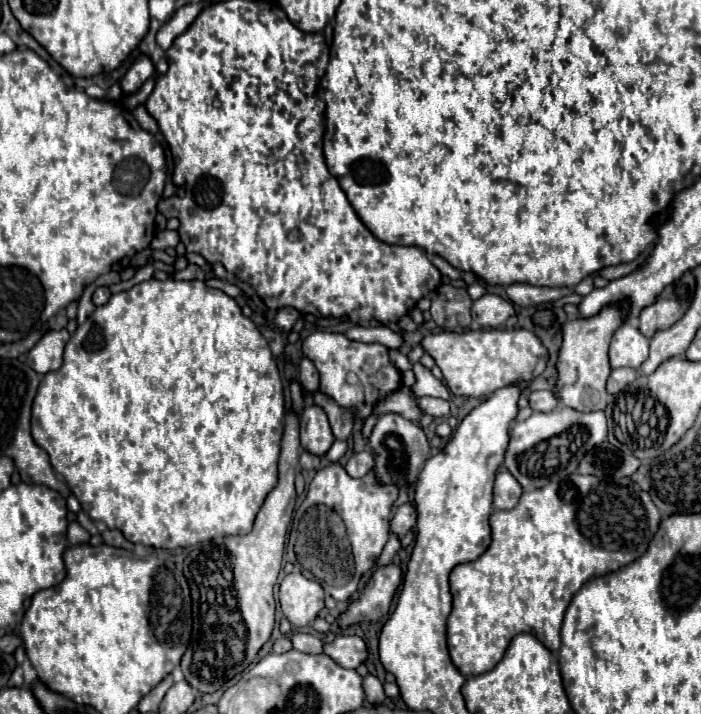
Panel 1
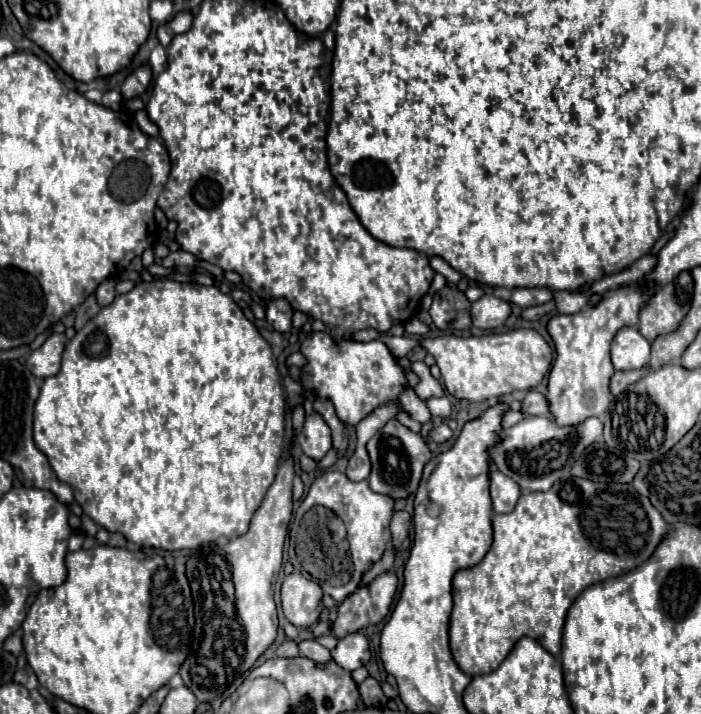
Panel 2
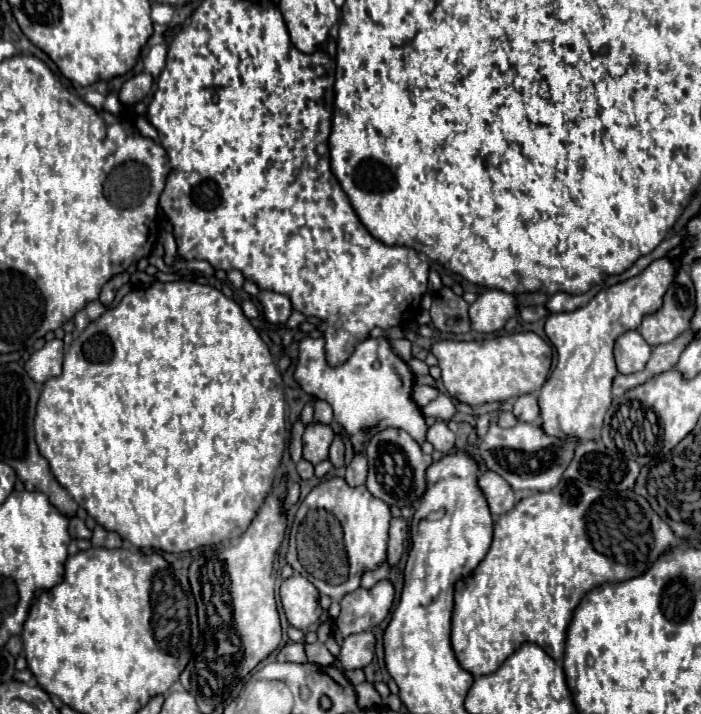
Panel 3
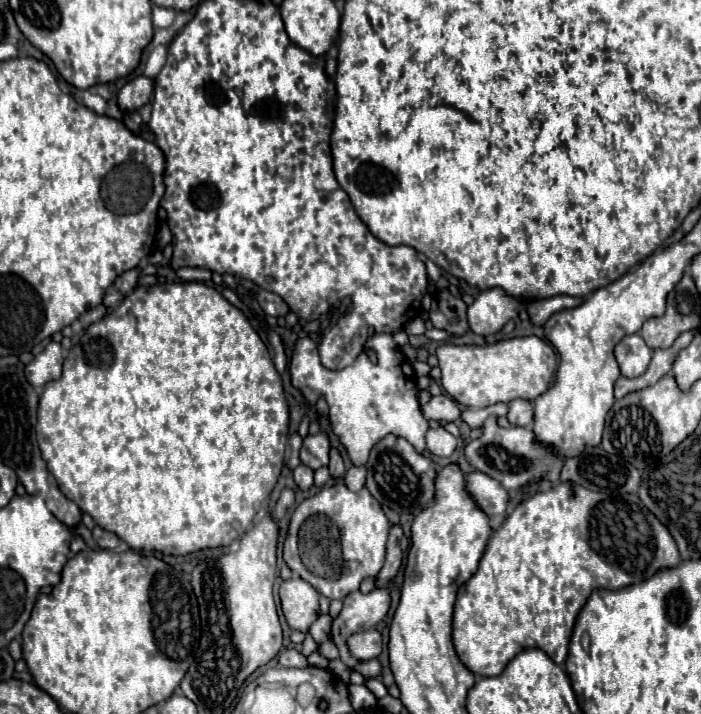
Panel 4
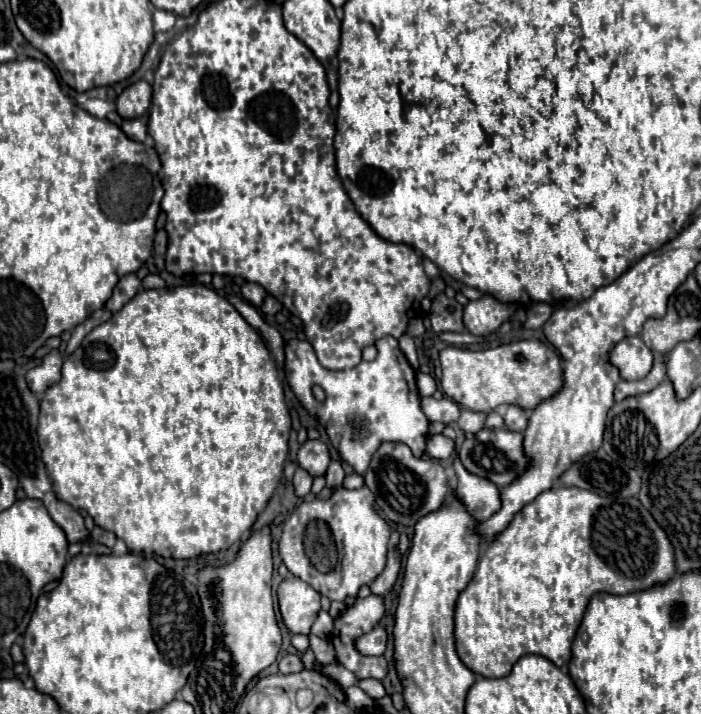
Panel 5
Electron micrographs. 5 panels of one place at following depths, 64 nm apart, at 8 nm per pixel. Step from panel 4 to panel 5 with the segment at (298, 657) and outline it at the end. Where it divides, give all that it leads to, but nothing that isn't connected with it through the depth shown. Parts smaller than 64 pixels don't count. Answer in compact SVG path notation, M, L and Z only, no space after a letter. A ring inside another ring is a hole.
M286 654L286 656L282 656L282 660L280 660L280 672L282 674L300 672L300 670L304 670L304 664L302 664L302 658L298 654Z

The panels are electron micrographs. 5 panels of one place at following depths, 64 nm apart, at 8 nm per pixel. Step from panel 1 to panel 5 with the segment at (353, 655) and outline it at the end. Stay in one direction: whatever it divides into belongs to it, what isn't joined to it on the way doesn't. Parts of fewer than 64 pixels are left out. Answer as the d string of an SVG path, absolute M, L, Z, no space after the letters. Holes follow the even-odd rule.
M376 626L374 630L370 630L368 634L362 634L358 640L356 640L356 650L364 656L382 656L384 650L386 650L386 630Z

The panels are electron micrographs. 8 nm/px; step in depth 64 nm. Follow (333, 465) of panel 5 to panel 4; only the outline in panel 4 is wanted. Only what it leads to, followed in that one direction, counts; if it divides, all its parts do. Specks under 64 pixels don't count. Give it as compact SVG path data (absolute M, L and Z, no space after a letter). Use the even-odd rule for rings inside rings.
M332 448L332 450L330 450L330 464L328 464L328 468L330 468L330 474L332 474L334 478L344 476L346 468L344 468L344 462L342 462L342 456L340 456L338 448Z

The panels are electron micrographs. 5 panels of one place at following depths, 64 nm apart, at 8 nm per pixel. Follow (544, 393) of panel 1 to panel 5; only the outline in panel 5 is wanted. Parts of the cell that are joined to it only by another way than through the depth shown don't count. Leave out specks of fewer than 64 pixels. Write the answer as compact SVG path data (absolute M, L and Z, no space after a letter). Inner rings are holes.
M510 404L506 408L504 422L506 422L506 428L510 428L514 432L524 432L528 426L528 412L516 404Z

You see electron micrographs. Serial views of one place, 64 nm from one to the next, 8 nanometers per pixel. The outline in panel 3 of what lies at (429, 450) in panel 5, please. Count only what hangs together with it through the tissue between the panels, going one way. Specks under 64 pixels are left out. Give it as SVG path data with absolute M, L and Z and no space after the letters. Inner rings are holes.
M440 394L436 400L424 406L424 416L432 416L436 420L450 420L456 414L456 408L452 404L452 398L446 394ZM436 422L436 424L428 430L428 436L426 436L426 438L434 444L436 450L440 450L440 452L444 452L444 454L452 452L452 448L454 448L454 432L450 432L444 422Z

